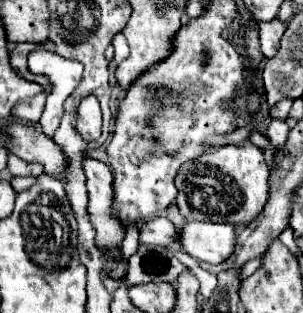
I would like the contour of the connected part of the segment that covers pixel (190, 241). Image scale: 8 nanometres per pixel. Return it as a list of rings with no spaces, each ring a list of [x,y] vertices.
[[[188,220],[178,230],[178,240],[192,258],[200,262],[220,264],[232,254],[236,236],[234,226],[230,224]]]

